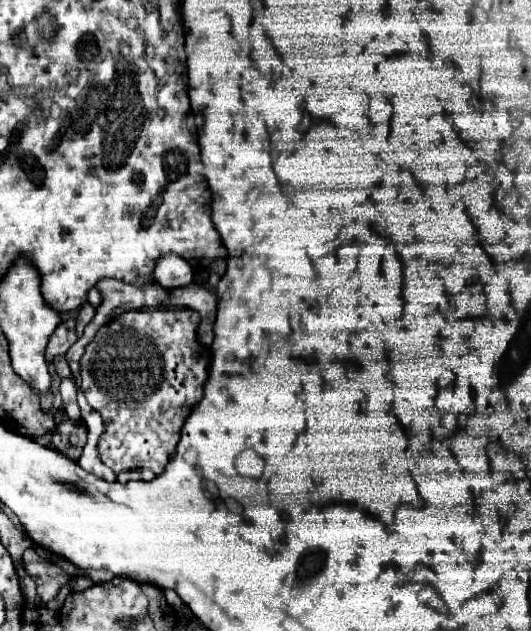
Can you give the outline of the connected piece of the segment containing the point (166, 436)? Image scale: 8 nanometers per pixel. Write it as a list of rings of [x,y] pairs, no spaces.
[[[190,308],[174,310],[148,310],[148,312],[124,312],[118,320],[102,326],[86,348],[82,370],[82,392],[90,406],[104,418],[106,432],[100,438],[100,458],[116,474],[130,468],[150,468],[156,476],[164,472],[180,440],[182,426],[192,408],[202,400],[202,388],[208,380],[208,366],[212,354],[196,338],[200,326],[200,314]]]

